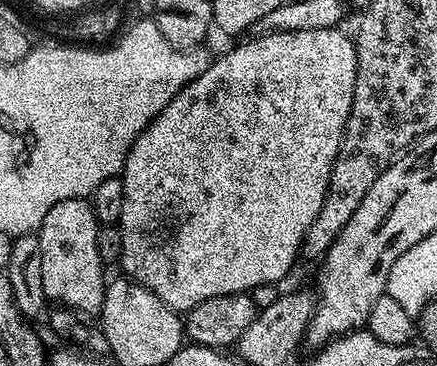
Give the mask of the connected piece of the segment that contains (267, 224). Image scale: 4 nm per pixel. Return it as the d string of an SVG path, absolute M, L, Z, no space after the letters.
M339 26L324 29L309 29L307 31L272 31L268 34L257 34L255 37L245 38L245 43L237 42L231 51L219 56L217 63L212 63L198 75L187 87L176 95L174 101L170 101L170 105L166 107L163 113L151 123L138 138L126 161L122 178L124 181L124 200L122 201L122 217L119 221L120 232L122 233L122 253L118 260L119 266L124 266L123 274L127 278L140 283L146 289L150 289L160 300L177 313L187 313L192 308L198 306L202 301L210 301L210 297L218 297L219 295L239 295L248 293L253 287L258 285L266 285L267 283L279 284L288 276L288 272L297 266L296 259L300 255L300 246L304 243L306 237L306 229L310 229L310 225L314 225L314 221L318 217L318 213L322 209L322 201L326 197L326 189L330 181L330 173L334 161L340 152L340 142L344 140L344 130L348 124L349 117L352 116L352 102L354 101L354 87L356 85L356 70L358 69L358 57L356 56L356 45L353 36L347 35Z

